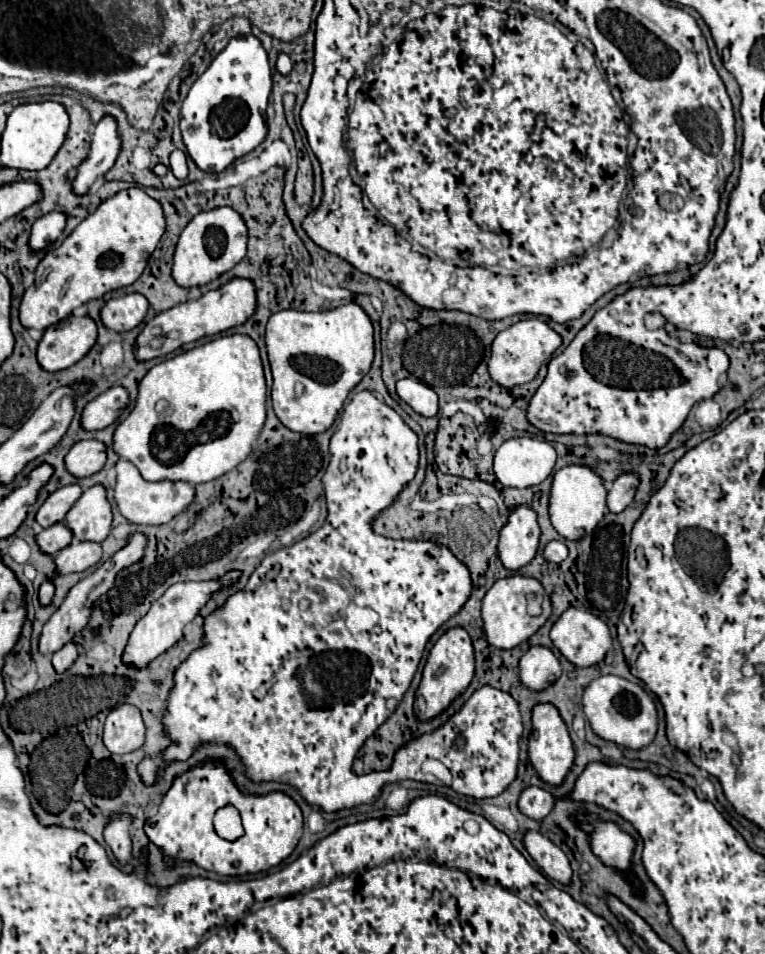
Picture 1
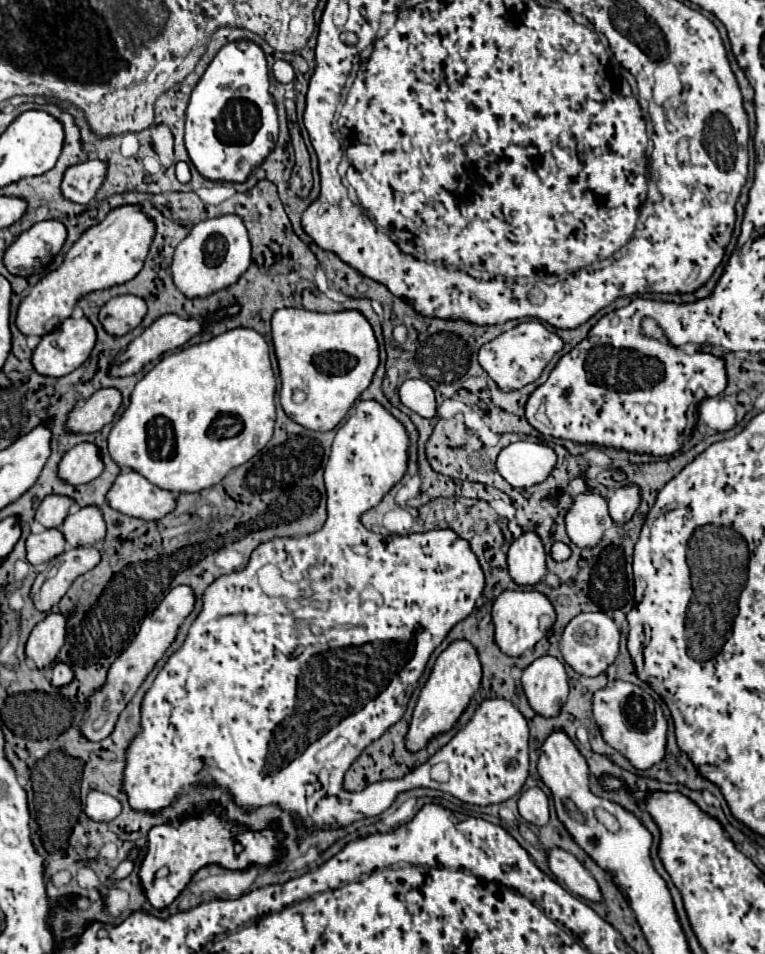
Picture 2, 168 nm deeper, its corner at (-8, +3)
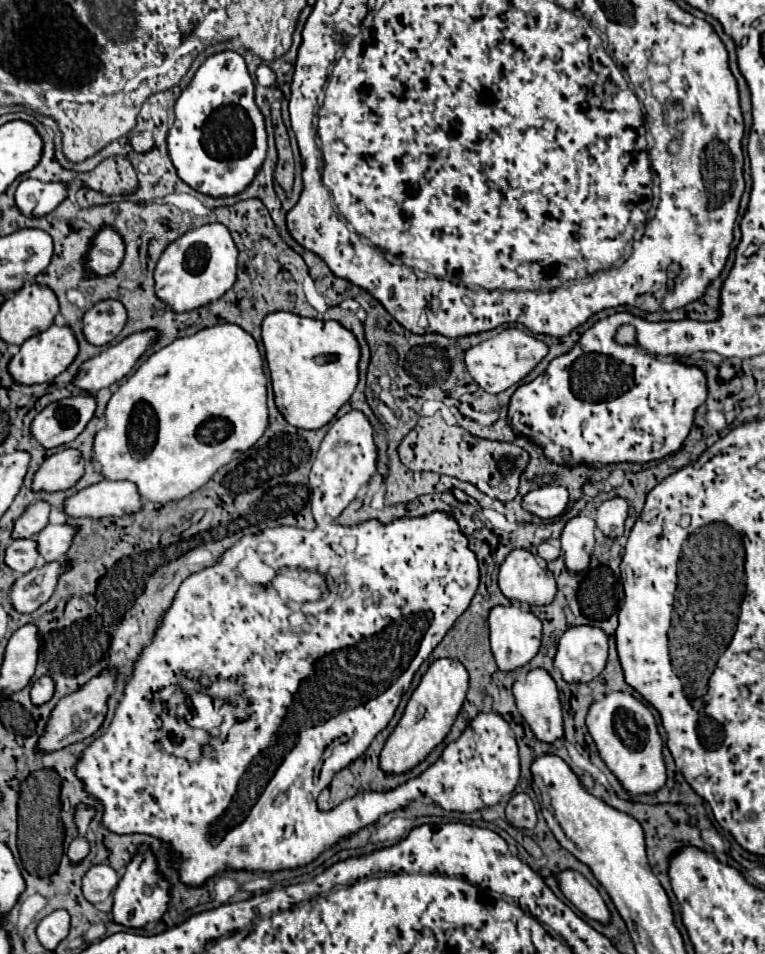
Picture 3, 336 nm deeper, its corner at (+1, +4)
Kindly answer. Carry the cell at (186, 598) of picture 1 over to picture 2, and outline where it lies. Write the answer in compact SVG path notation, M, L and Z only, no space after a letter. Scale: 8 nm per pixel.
M178 585L160 601L160 605L152 611L152 615L148 615L142 621L138 635L132 639L132 645L128 645L120 653L120 657L112 663L106 685L90 697L90 721L82 727L82 733L90 741L102 741L112 733L120 711L134 697L134 693L138 691L142 681L148 677L150 669L154 669L154 665L164 657L166 649L174 643L174 637L176 637L182 621L194 611L194 603L196 603L194 589L190 589L188 585Z

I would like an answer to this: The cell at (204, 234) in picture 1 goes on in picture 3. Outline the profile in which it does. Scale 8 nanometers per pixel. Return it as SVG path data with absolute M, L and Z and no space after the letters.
M205 224L193 228L161 254L155 266L155 296L173 312L191 312L213 300L219 300L233 284L237 272L237 246L223 224Z

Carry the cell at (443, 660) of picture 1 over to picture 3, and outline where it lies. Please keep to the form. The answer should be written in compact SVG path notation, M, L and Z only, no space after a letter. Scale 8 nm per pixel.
M439 658L429 666L429 670L421 678L417 690L409 698L403 718L399 720L397 728L391 732L391 736L385 742L385 748L381 750L379 760L381 760L381 768L385 768L385 772L409 772L411 768L421 764L421 760L425 760L425 756L429 756L429 752L437 744L441 744L445 740L445 736L449 734L449 730L465 702L467 680L469 680L469 674L459 660Z

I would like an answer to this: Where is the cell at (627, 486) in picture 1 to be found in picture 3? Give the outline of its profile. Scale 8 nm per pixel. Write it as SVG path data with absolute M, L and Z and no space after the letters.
M611 498L605 500L599 508L597 508L597 528L609 536L609 538L617 538L623 534L623 524L627 518L627 508L629 504L623 498Z

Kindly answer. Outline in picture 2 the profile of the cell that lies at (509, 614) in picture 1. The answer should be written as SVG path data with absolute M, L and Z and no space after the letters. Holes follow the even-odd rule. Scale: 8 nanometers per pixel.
M514 589L514 591L504 591L494 599L494 607L492 607L492 623L496 629L496 643L498 647L510 655L510 657L518 657L522 655L526 649L534 647L548 631L548 627L556 621L556 613L554 607L550 603L550 599L534 589ZM542 617L548 619L548 623L542 623Z

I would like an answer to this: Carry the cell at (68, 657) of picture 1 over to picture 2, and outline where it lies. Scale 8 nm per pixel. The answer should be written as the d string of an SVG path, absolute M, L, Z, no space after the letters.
M58 661L58 663L54 665L54 669L52 669L52 685L62 687L62 685L70 683L72 679L74 679L74 671L70 669L70 665Z

